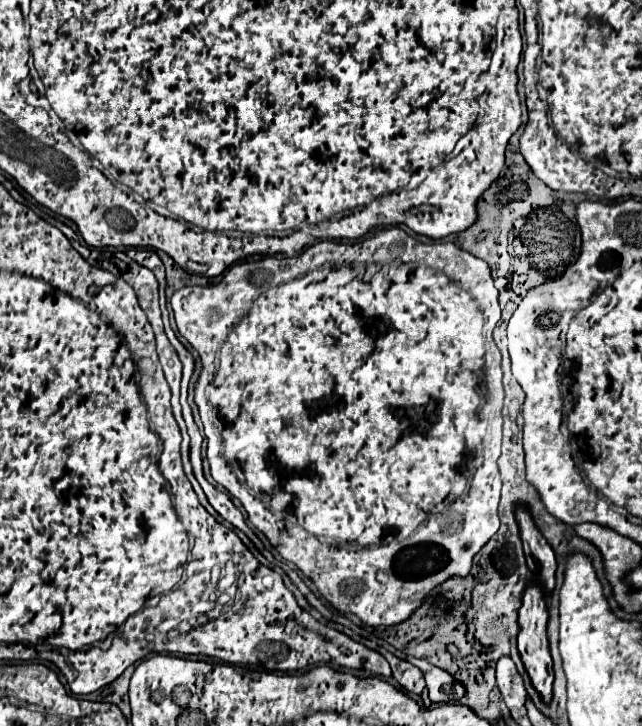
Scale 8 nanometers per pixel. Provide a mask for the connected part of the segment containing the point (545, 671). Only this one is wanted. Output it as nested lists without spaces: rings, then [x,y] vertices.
[[[530,582],[526,592],[524,592],[524,600],[522,600],[520,616],[518,616],[518,624],[520,624],[518,650],[520,650],[522,662],[526,666],[526,672],[528,672],[530,680],[532,680],[532,686],[540,692],[544,704],[550,704],[552,702],[554,670],[552,670],[552,658],[550,658],[550,650],[548,650],[546,622],[548,622],[548,610],[546,610],[546,602],[544,602],[544,592],[542,592],[542,588],[536,582]]]

